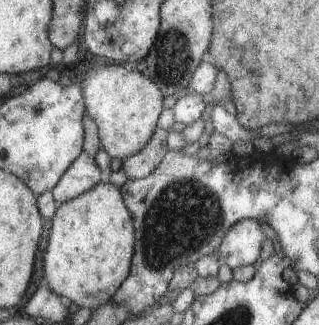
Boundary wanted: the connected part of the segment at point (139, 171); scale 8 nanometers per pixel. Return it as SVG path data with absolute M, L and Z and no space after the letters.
M157 127L141 151L122 160L120 170L127 178L143 178L157 168L163 155L168 151L166 137L168 130Z

